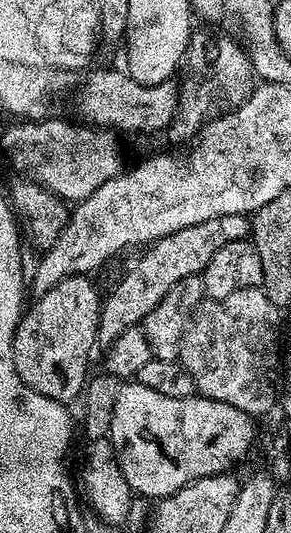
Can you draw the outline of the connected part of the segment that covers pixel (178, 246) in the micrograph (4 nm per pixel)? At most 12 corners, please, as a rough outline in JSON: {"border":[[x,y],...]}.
{"border":[[220,215],[160,237],[105,294],[97,344],[145,322],[229,241],[246,215]]}

